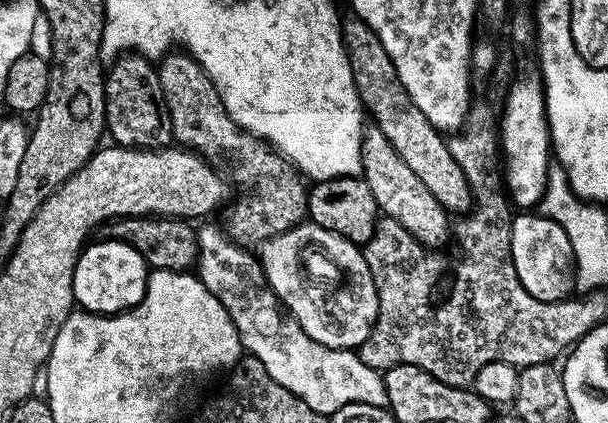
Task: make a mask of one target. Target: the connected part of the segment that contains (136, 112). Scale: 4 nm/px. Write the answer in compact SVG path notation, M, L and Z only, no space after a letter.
M123 52L109 63L106 80L106 128L111 141L130 149L165 149L173 143L170 113L155 63L141 54Z

